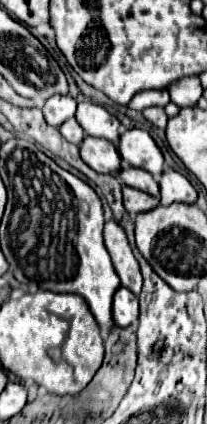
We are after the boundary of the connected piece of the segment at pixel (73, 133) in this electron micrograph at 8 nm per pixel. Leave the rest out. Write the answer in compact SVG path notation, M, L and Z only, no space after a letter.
M69 119L67 123L63 123L59 131L61 131L61 135L63 135L69 143L73 143L73 145L81 145L81 141L85 139L85 131L83 131L81 125L77 123L77 119Z

